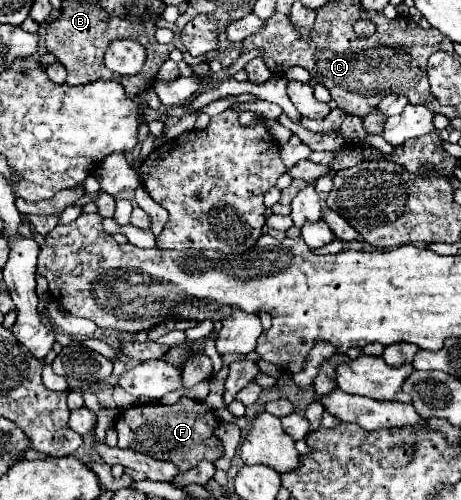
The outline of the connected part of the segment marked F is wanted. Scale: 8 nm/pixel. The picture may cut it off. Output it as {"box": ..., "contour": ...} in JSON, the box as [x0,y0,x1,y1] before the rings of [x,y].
{"box":[116,398,224,472],"contour":[[[180,398],[178,404],[138,404],[126,408],[116,418],[118,448],[130,448],[158,460],[174,462],[182,472],[194,468],[200,460],[218,460],[224,452],[222,442],[214,436],[218,418],[202,404],[190,398]]]}

